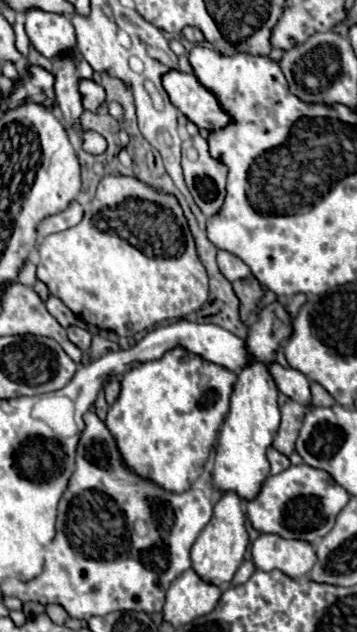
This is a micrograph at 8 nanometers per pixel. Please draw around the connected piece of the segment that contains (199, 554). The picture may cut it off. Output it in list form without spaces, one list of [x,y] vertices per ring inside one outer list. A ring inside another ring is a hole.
[[[224,493],[218,503],[214,505],[214,515],[204,527],[204,531],[198,535],[196,543],[192,545],[190,559],[192,559],[192,569],[206,581],[218,587],[226,587],[240,563],[244,561],[244,553],[248,547],[248,533],[244,527],[244,515],[240,509],[240,499],[236,493]]]

